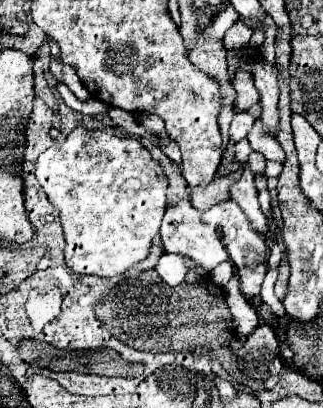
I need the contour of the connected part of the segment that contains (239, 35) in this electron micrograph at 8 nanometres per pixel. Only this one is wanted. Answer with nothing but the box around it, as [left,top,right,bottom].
[223,20,251,52]

